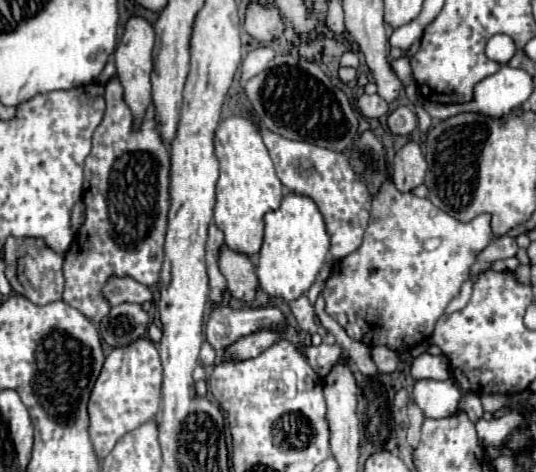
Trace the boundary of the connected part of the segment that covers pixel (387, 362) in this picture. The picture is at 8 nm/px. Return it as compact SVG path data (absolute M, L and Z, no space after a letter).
M373 346L372 347L372 360L376 364L376 368L382 372L382 374L390 374L396 370L398 366L398 354L388 350L386 346Z

